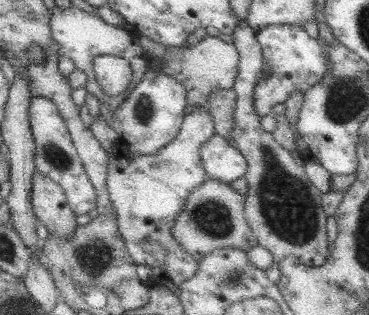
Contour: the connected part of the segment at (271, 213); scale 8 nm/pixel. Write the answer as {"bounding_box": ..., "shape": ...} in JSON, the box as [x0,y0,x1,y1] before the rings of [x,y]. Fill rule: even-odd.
{"bounding_box":[230,20,328,283],"shape":[[[239,20],[233,33],[232,44],[236,47],[241,62],[232,89],[235,91],[235,109],[230,142],[245,158],[247,169],[243,175],[248,190],[244,195],[244,218],[258,239],[256,245],[271,253],[271,266],[265,269],[265,276],[277,283],[281,277],[278,263],[285,256],[295,256],[302,264],[317,267],[328,256],[326,216],[321,207],[321,191],[307,178],[303,166],[297,165],[291,152],[284,149],[259,127],[260,117],[253,112],[253,88],[262,79],[262,51],[255,32],[244,20]]]}

